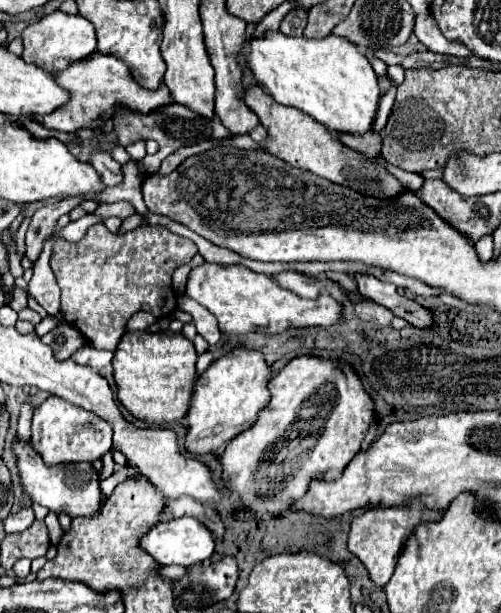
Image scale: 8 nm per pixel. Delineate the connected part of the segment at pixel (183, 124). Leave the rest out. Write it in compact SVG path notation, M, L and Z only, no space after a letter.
M180 104L162 106L150 114L140 114L140 112L132 114L126 108L118 108L116 116L114 116L114 132L118 134L122 146L128 146L128 144L138 142L138 140L156 140L160 146L160 152L162 152L162 160L182 146L192 146L192 144L198 144L202 140L224 140L224 138L234 136L232 132L228 132L222 126L222 122L218 118L214 118L214 120L202 118L196 112L190 112L190 108L180 106Z

